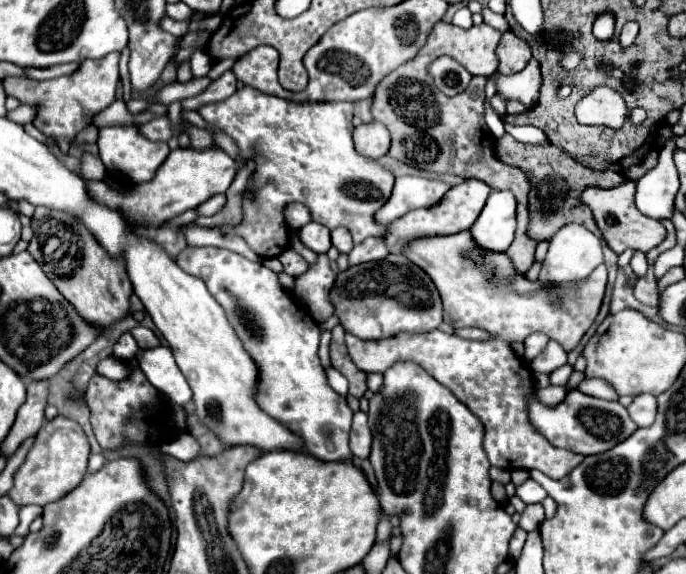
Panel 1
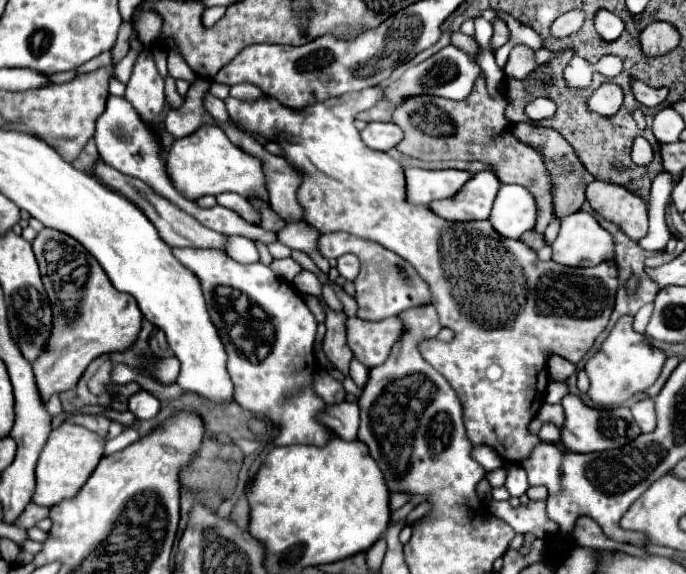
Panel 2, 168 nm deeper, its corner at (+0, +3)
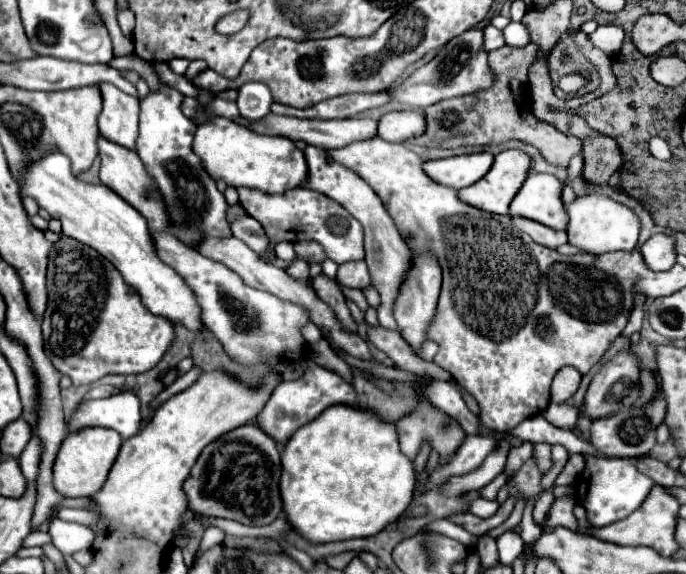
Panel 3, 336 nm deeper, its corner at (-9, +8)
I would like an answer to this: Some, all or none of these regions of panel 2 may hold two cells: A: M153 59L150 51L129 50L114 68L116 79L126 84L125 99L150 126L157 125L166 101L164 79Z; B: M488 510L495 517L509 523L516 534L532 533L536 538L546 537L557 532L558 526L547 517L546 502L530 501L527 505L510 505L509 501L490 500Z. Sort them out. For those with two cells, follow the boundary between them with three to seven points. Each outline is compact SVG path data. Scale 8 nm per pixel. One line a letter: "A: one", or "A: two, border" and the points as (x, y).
A: two, border (138, 52), (132, 68), (126, 84)
B: one

